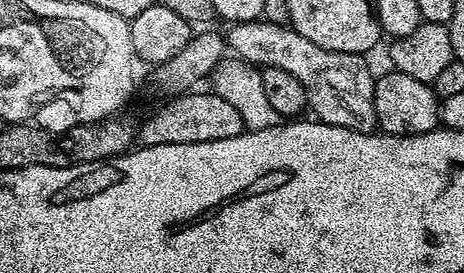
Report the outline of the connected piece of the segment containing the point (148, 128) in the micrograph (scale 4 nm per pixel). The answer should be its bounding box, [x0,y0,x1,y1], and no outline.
[137,90,245,148]

